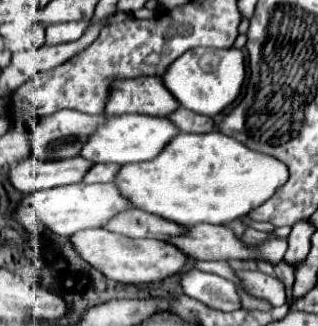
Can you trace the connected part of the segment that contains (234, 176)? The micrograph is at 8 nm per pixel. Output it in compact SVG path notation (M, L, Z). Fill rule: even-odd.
M211 131L205 135L187 135L181 133L177 135L163 151L159 157L145 161L145 163L131 163L131 165L123 165L115 177L117 187L121 189L121 193L131 199L131 203L147 213L159 215L163 219L169 219L173 223L191 227L197 223L211 223L211 225L227 225L235 219L241 219L245 215L251 213L251 209L257 209L259 205L263 205L267 199L271 199L275 195L275 191L285 185L289 177L289 169L287 165L283 165L283 161L279 161L277 157L253 151L249 147L245 147L243 143Z

